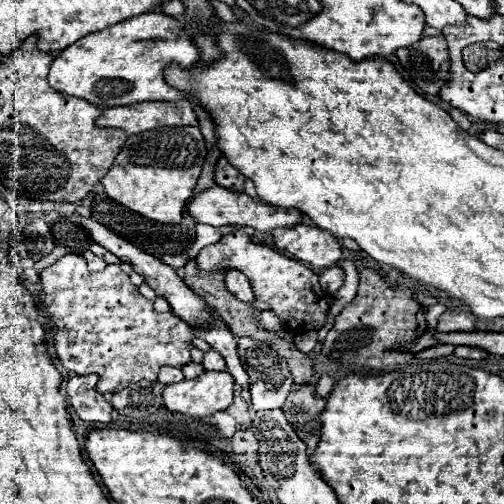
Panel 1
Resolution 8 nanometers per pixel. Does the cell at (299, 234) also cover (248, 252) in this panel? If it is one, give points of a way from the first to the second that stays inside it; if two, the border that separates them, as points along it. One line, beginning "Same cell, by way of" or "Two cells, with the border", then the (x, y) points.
Two cells, with the border (276, 248), (279, 252), (289, 256), (289, 258), (297, 259), (312, 268)

